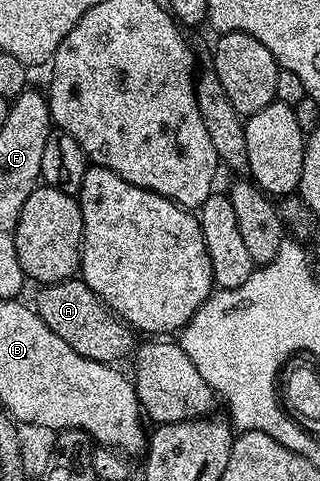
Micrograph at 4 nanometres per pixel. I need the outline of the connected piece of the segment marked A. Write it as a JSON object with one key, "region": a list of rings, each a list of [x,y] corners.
{"region":[[[82,279],[58,281],[55,285],[40,288],[38,291],[37,312],[40,319],[45,327],[49,327],[49,331],[53,331],[53,335],[65,339],[65,343],[69,343],[69,347],[73,347],[77,355],[108,363],[119,363],[122,357],[132,356],[137,340],[135,341],[136,334],[131,326],[115,316],[113,310]]]}

